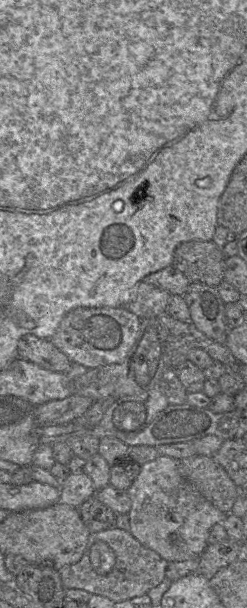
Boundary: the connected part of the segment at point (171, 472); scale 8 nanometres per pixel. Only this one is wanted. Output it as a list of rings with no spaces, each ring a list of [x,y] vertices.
[[[159,456],[141,466],[140,474],[127,490],[132,506],[129,512],[130,533],[145,547],[155,551],[168,563],[199,558],[208,545],[210,529],[222,523],[226,514],[218,510],[188,481],[179,460],[167,456]]]

